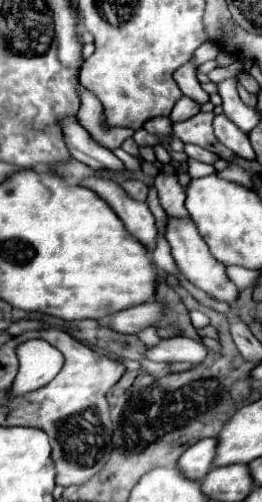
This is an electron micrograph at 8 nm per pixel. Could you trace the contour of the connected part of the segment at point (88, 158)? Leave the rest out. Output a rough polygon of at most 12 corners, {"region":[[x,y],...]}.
{"region":[[75,117],[63,133],[73,159],[101,169],[123,171],[109,149],[95,145]]}

